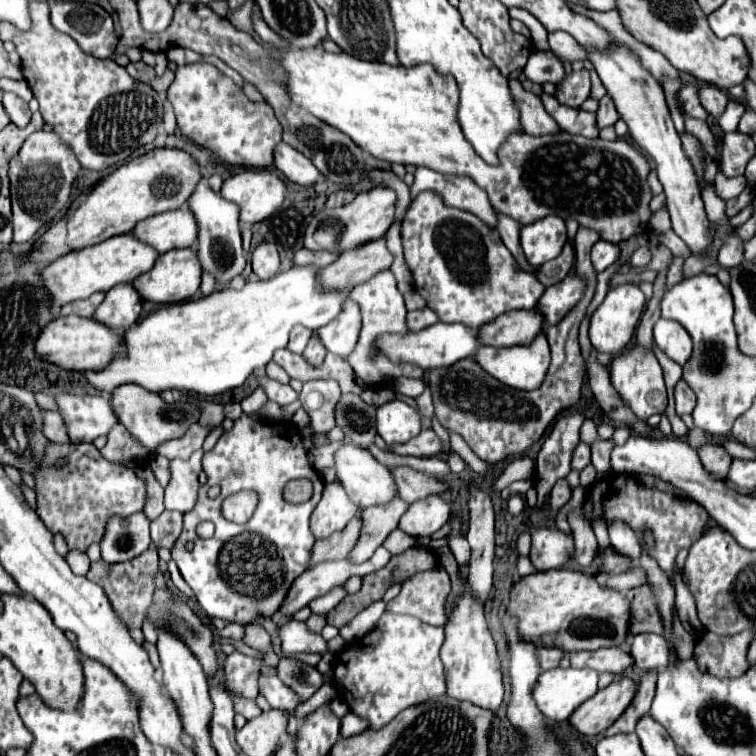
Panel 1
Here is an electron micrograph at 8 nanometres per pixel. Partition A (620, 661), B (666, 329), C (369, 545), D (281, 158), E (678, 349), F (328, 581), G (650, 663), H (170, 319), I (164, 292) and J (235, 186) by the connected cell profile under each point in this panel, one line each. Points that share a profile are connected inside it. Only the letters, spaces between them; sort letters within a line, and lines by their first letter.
A
B E
C
D
F
G
H
I
J

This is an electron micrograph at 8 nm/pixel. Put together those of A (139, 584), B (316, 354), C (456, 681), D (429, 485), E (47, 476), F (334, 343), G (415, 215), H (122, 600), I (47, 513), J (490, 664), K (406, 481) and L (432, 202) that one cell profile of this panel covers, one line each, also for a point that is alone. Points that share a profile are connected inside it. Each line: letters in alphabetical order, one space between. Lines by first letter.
A H
B
C J
D K
E I
F
G L

